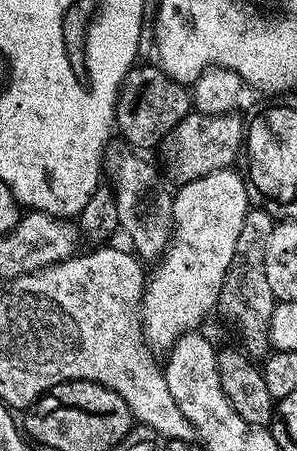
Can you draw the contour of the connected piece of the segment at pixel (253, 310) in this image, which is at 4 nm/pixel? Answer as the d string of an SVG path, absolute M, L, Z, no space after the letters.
M265 208L248 209L245 224L237 235L237 245L233 251L233 264L225 276L225 284L219 293L218 309L235 325L239 333L242 349L252 359L262 360L272 349L270 342L270 320L276 306L273 288L265 276L265 247L269 244L269 232L273 232L276 220Z

